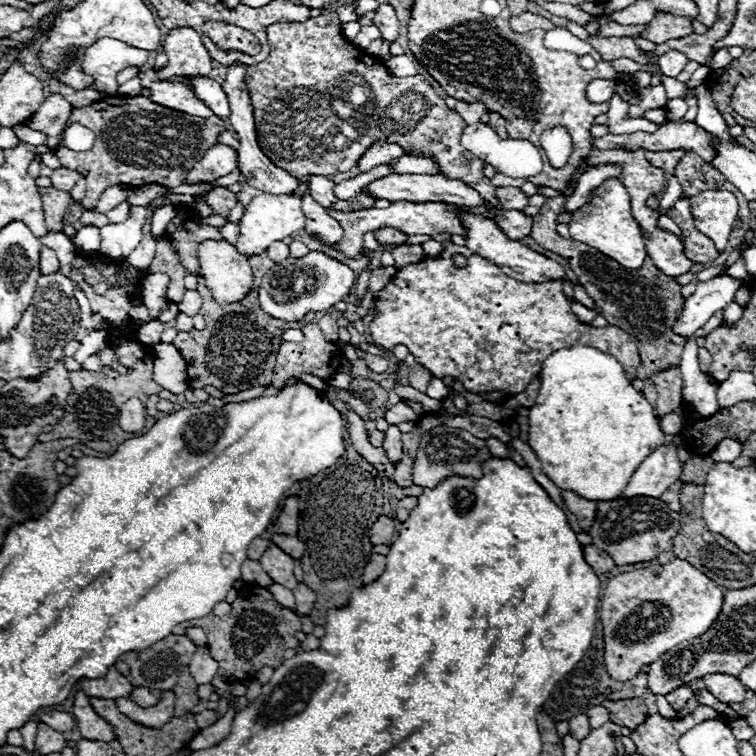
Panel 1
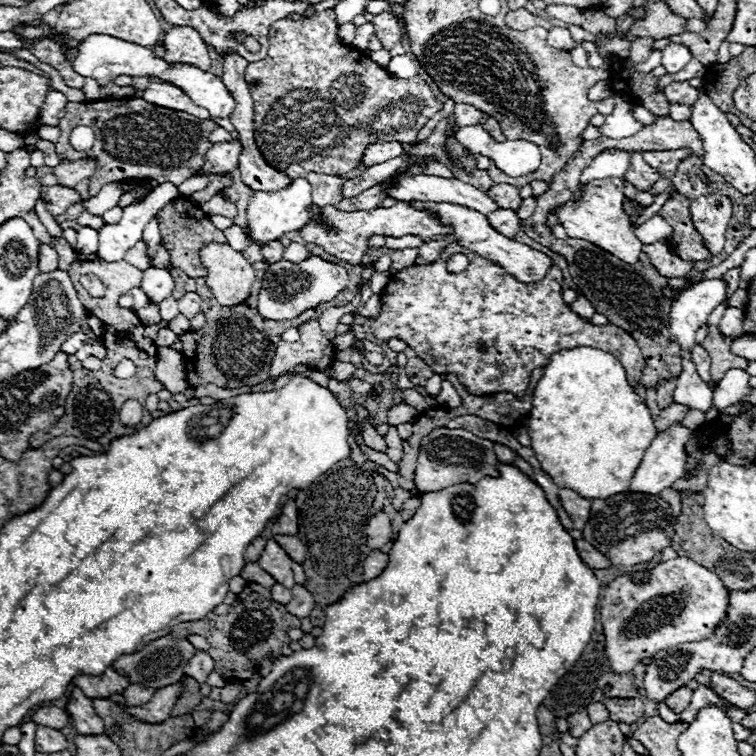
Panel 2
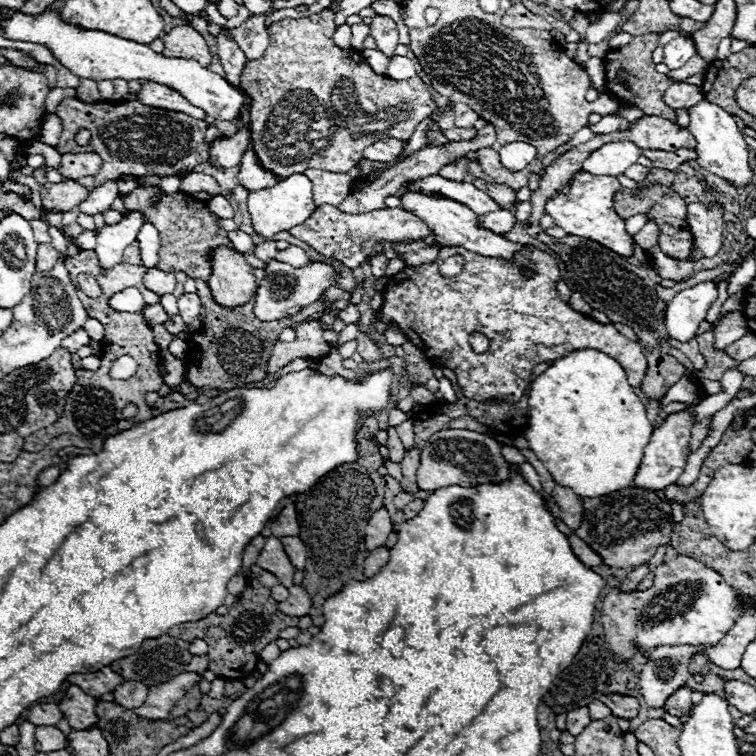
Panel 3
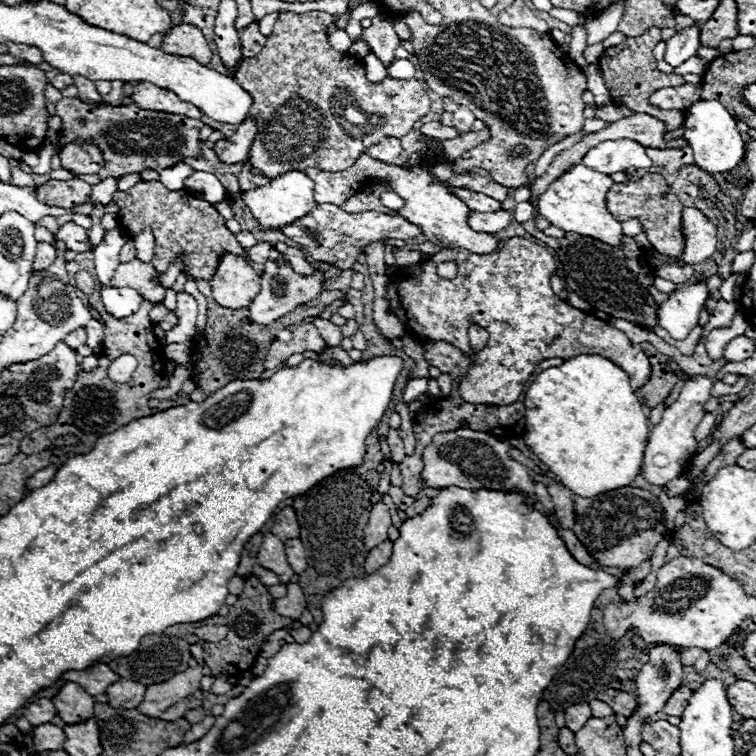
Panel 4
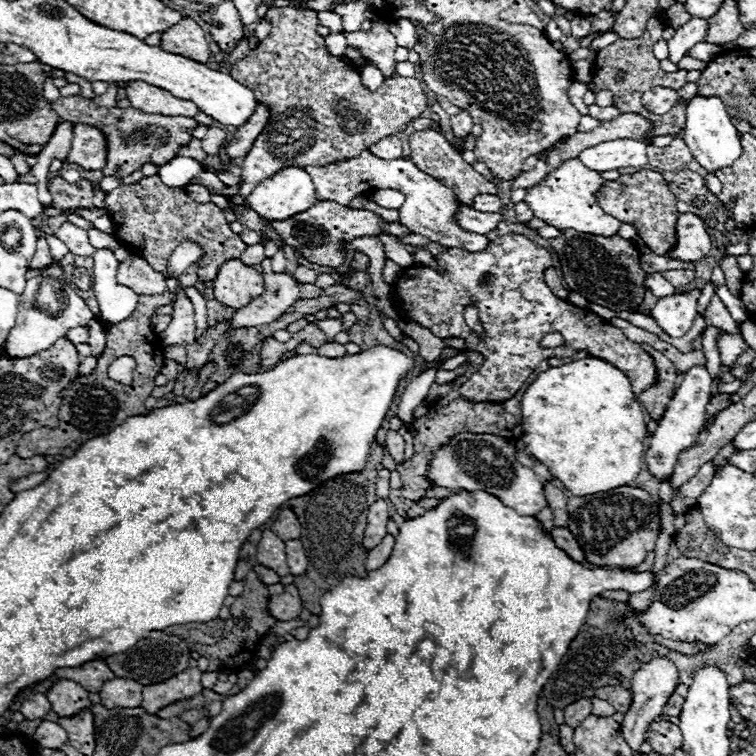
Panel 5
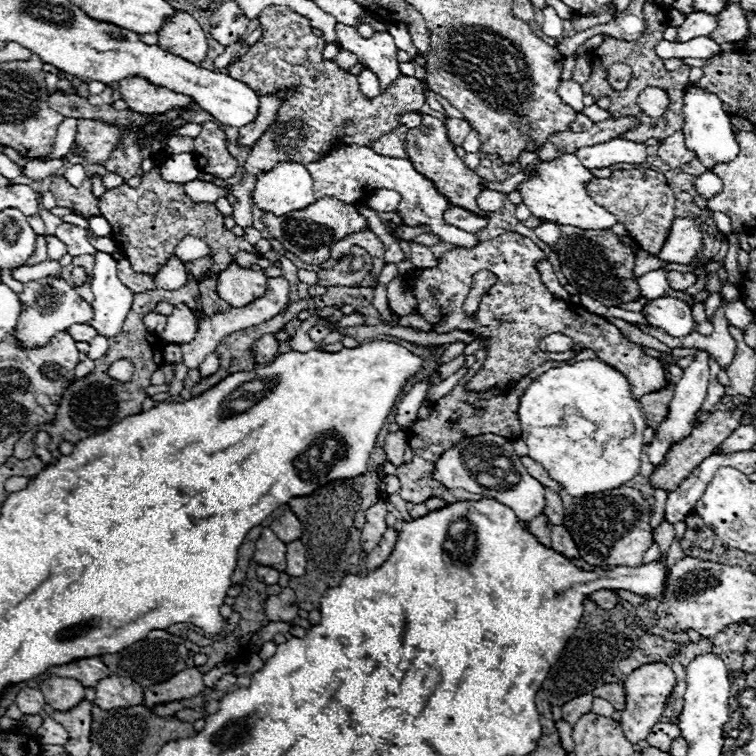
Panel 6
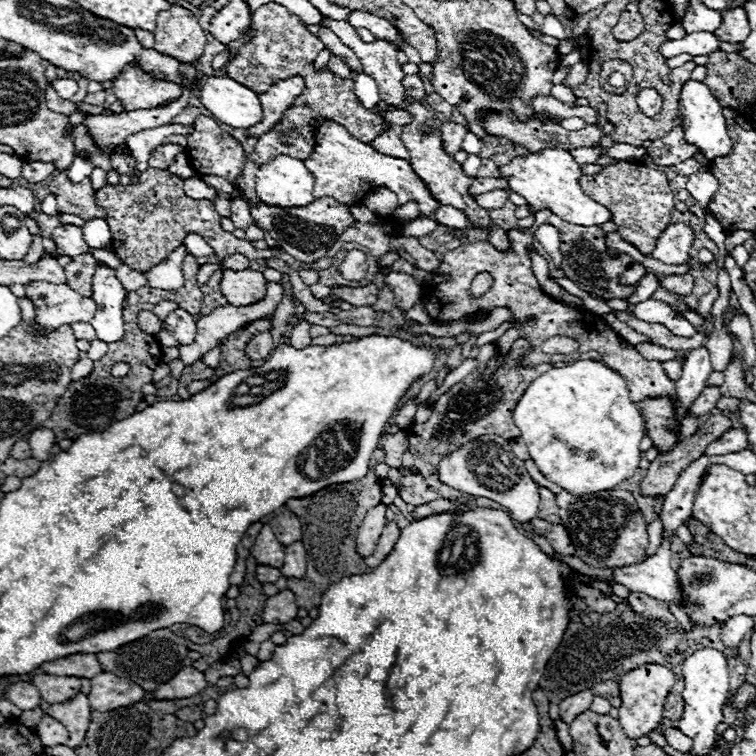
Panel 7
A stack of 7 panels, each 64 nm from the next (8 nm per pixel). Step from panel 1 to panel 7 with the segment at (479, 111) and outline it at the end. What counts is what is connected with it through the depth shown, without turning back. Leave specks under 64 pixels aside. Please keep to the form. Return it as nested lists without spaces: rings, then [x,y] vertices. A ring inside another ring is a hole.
[[[446,120],[444,126],[442,126],[442,140],[444,140],[444,146],[450,154],[456,154],[462,146],[462,140],[464,136],[468,134],[468,128],[462,126],[462,124],[456,124],[452,120]]]

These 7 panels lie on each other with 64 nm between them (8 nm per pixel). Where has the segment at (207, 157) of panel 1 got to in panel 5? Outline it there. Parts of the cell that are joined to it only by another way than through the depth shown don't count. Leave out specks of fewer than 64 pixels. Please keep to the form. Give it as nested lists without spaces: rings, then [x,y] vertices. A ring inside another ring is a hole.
[[[258,106],[254,116],[250,116],[250,120],[246,124],[238,126],[234,138],[224,148],[224,154],[228,158],[242,158],[242,156],[246,156],[248,150],[252,148],[254,140],[262,132],[262,128],[266,126],[266,122],[268,122],[268,108],[266,106]]]

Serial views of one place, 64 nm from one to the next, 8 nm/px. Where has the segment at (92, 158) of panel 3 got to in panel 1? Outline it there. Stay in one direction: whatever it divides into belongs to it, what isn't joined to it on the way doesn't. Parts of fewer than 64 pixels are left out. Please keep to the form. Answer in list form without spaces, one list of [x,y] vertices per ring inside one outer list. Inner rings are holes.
[[[58,168],[58,170],[54,170],[54,174],[50,176],[50,180],[52,180],[52,188],[58,188],[58,190],[62,190],[62,192],[70,192],[70,188],[76,184],[76,180],[80,180],[82,178],[82,174],[78,174],[78,172],[70,172],[70,170],[66,170],[66,168]]]

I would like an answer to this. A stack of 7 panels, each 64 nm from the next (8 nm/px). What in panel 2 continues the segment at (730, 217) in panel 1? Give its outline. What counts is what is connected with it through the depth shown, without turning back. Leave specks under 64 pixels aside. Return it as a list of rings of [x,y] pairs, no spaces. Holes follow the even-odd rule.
[[[708,194],[692,200],[690,216],[706,246],[716,256],[724,250],[726,228],[732,218],[732,200],[720,194]]]

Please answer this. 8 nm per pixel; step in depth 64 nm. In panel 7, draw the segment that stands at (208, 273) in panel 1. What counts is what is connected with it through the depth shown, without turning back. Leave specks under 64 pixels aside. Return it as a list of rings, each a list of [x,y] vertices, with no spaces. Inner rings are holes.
[[[224,270],[220,292],[232,306],[246,306],[266,296],[266,278],[256,270]]]

